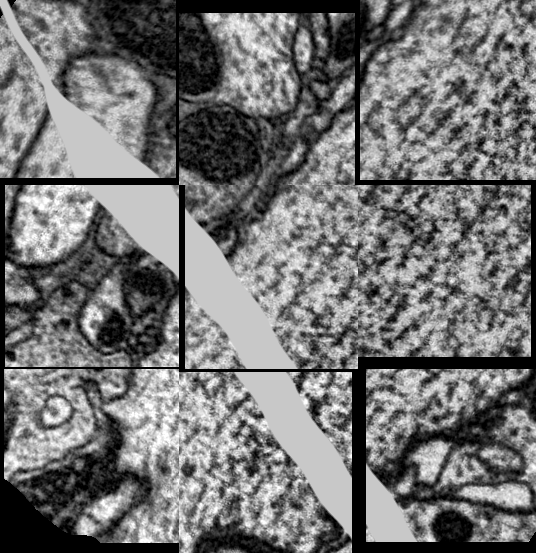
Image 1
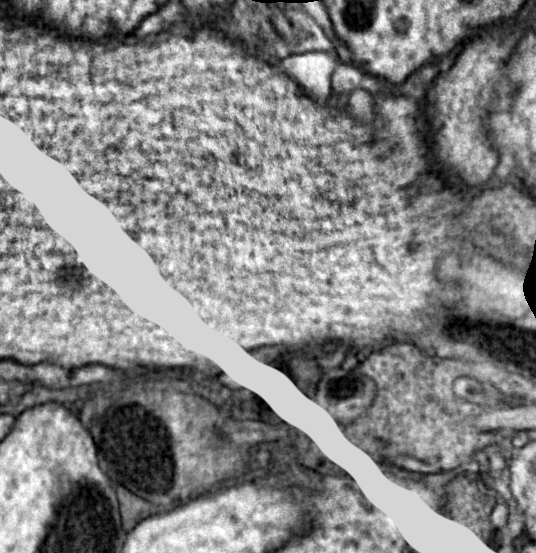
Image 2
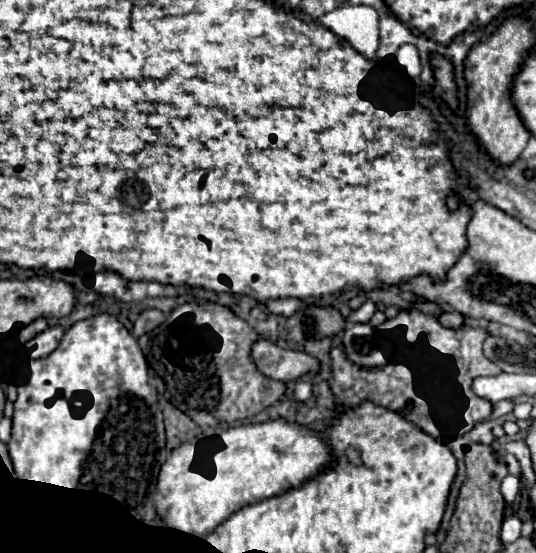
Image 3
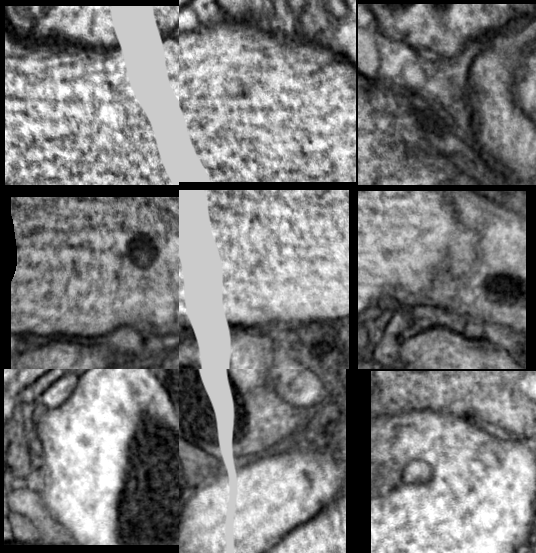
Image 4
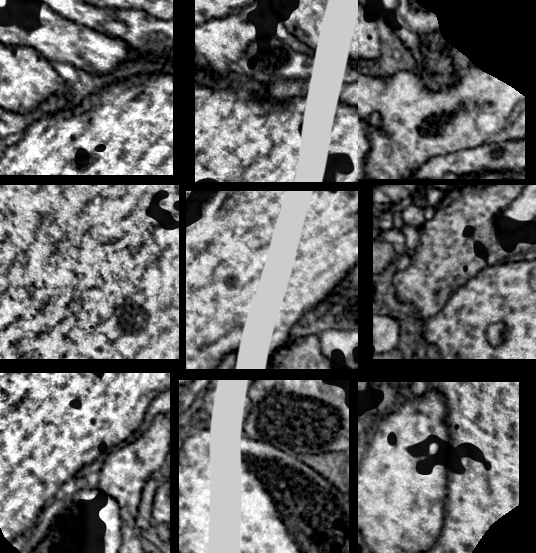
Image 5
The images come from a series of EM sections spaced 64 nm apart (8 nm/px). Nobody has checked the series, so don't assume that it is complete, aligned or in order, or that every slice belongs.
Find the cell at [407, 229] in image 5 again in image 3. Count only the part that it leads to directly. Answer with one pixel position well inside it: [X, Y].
[363, 345]

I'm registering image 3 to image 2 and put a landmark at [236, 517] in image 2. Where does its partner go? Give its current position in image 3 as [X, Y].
[278, 445]

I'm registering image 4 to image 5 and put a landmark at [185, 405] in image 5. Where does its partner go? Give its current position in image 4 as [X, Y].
[149, 345]

